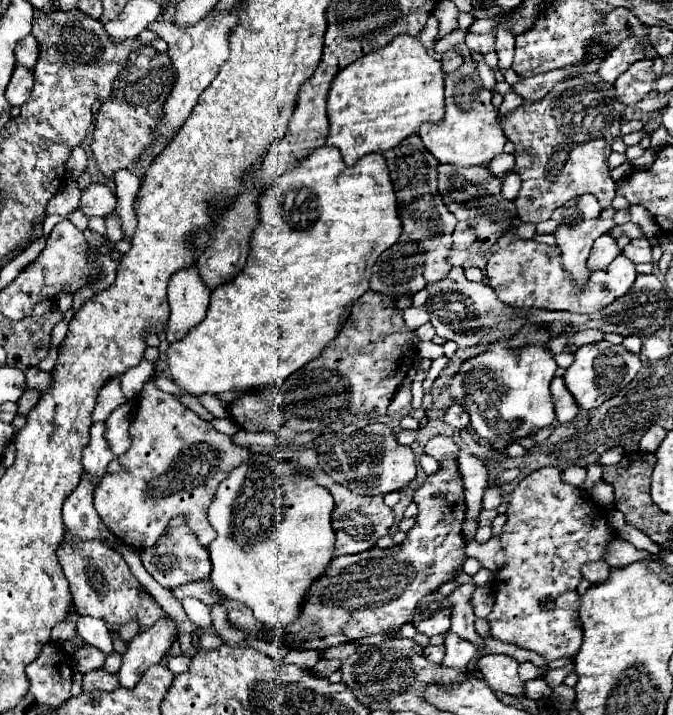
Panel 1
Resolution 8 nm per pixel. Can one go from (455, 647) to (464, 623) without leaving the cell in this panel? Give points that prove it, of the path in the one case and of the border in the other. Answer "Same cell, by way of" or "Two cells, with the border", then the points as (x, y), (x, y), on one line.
Two cells, with the border (449, 632), (455, 633), (458, 637), (462, 637), (462, 639), (469, 641), (477, 647), (476, 656), (468, 663), (466, 672)

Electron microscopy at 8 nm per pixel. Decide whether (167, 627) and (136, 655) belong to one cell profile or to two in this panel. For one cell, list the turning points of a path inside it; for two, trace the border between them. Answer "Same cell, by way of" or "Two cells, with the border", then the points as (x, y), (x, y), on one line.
Same cell, by way of (147, 652)

